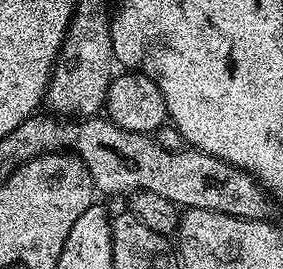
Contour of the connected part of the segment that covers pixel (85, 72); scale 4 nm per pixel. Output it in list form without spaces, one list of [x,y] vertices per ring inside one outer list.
[[[64,39],[53,76],[46,91],[50,110],[65,117],[89,117],[103,108],[115,77],[115,60],[111,39]]]

